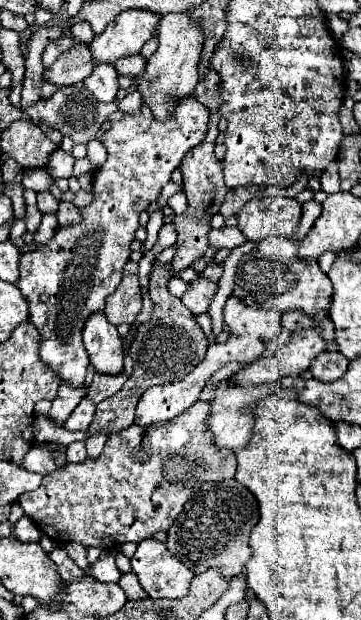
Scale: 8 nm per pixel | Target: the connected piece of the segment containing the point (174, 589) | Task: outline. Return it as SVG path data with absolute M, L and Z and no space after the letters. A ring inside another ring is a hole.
M145 539L137 545L137 553L131 557L131 569L153 599L185 597L193 579L193 573L157 539Z

